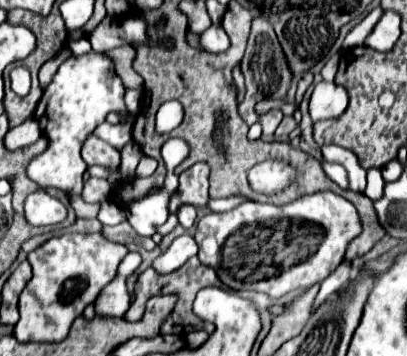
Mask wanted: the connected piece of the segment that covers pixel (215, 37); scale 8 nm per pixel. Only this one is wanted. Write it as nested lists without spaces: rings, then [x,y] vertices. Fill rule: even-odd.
[[[214,23],[212,27],[208,27],[202,35],[202,47],[210,53],[222,53],[230,47],[230,39],[226,35],[226,31],[222,29],[220,23]]]

